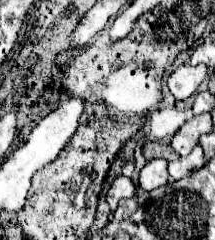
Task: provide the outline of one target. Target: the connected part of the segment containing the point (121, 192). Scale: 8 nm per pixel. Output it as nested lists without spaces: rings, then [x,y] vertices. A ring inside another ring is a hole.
[[[119,175],[119,177],[113,181],[111,189],[107,191],[107,203],[109,203],[111,211],[117,209],[117,203],[119,203],[121,199],[135,197],[135,193],[137,193],[137,189],[135,189],[133,181],[131,181],[129,177],[125,177],[125,175]]]

